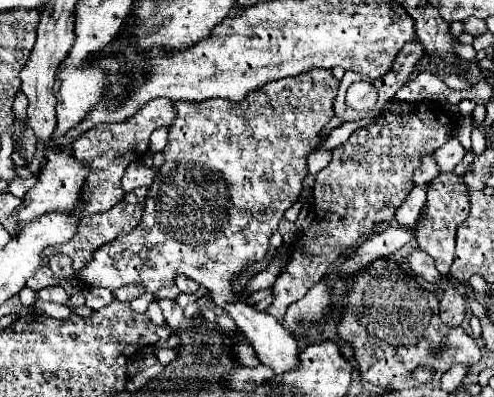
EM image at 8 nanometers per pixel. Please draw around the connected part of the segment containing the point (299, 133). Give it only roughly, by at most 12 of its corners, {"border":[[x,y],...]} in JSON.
{"border":[[339,81],[177,101],[141,223],[87,287],[211,293],[281,375],[299,347],[233,291],[297,203]]}

